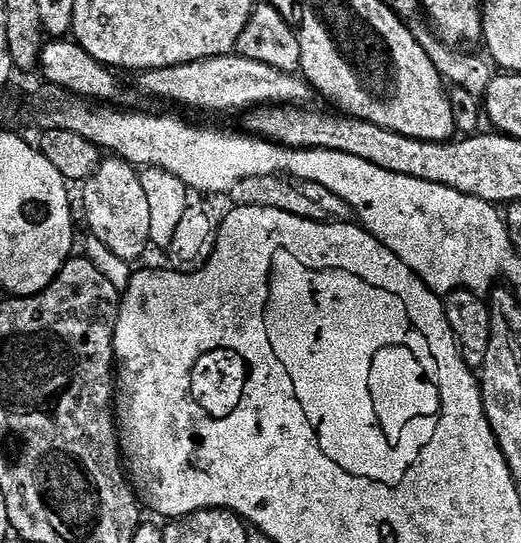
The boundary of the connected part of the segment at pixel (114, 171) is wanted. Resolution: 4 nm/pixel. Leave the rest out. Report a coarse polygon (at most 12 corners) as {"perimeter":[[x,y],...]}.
{"perimeter":[[102,159],[84,181],[92,239],[136,262],[150,204],[134,165]]}

